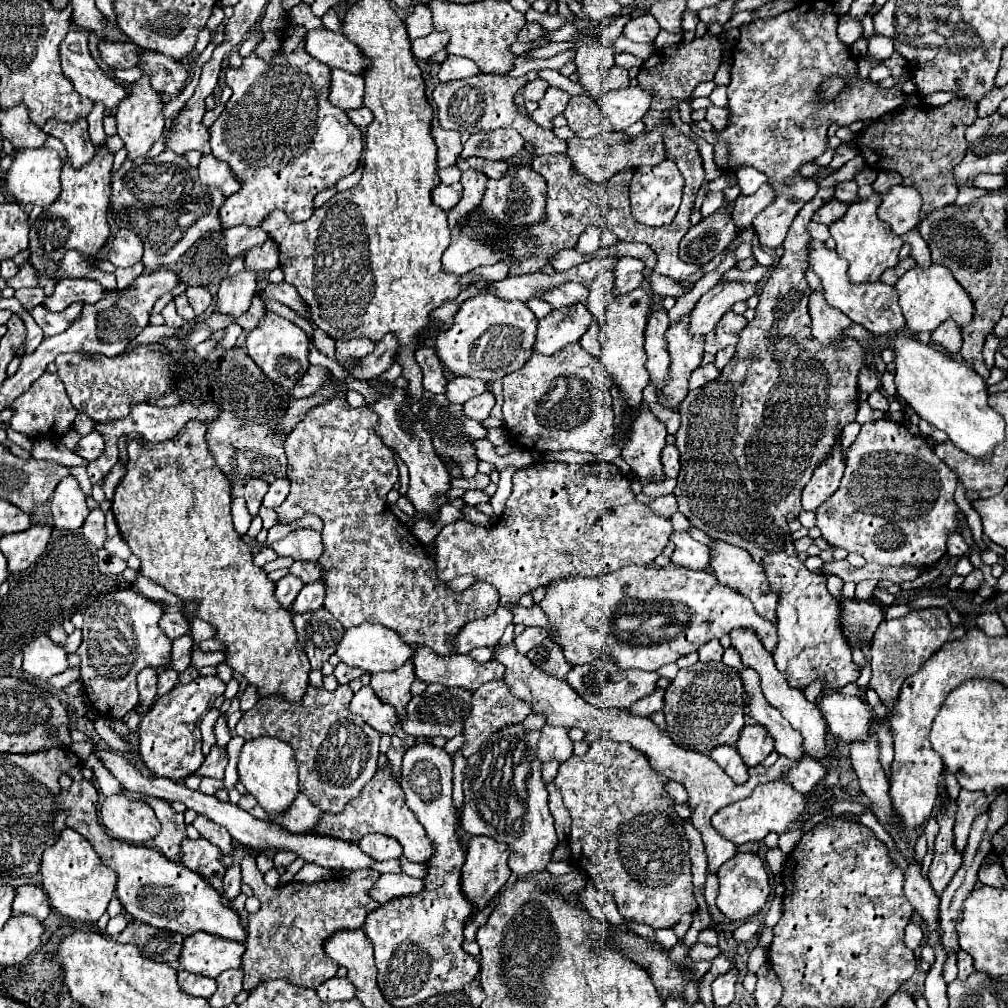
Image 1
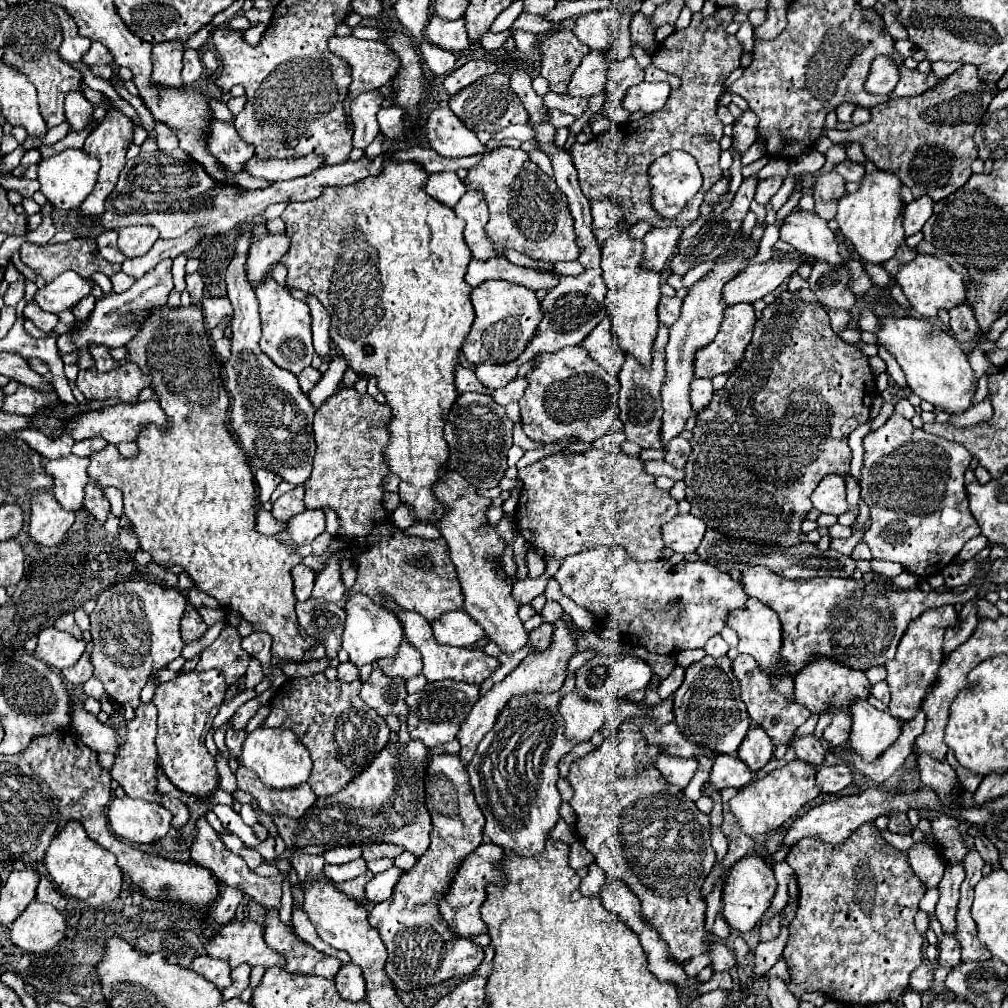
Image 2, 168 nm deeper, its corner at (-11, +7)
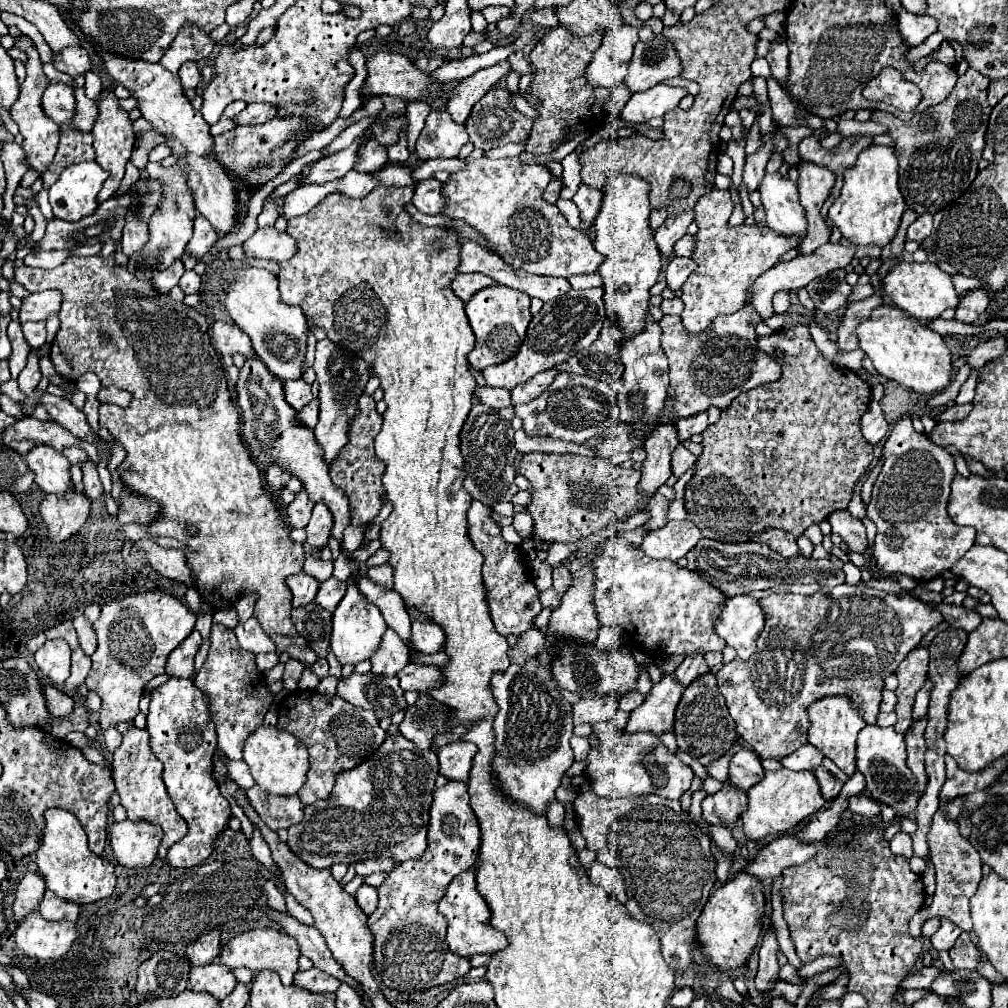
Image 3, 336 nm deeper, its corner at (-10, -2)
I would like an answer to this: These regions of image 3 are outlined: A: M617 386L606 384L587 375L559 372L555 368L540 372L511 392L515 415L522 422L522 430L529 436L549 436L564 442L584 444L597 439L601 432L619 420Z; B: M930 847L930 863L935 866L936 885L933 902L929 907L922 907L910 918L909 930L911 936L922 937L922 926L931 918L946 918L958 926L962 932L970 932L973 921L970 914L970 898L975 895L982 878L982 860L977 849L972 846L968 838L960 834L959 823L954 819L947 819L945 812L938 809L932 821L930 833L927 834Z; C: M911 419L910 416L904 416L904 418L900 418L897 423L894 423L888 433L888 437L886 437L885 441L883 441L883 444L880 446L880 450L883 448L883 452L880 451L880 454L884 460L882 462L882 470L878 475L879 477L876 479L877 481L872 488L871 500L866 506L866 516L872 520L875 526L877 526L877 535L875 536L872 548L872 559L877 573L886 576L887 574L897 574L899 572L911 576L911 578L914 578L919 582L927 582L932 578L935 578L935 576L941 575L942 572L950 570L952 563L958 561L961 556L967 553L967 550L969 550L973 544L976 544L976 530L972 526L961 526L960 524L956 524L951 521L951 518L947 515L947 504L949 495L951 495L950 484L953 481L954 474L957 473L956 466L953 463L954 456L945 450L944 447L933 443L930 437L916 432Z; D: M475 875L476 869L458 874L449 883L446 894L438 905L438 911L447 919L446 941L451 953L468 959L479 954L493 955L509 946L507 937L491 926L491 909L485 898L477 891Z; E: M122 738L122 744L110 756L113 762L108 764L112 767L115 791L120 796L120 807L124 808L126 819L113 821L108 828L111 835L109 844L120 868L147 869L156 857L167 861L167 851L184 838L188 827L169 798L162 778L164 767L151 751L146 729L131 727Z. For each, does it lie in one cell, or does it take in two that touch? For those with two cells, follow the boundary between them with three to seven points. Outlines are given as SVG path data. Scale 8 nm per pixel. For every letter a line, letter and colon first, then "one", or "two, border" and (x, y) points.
A: two, border (560, 372), (538, 395), (526, 403), (516, 403), (513, 406)
B: one
C: one
D: one
E: two, border (126, 819), (147, 821), (162, 830), (157, 848), (158, 856)

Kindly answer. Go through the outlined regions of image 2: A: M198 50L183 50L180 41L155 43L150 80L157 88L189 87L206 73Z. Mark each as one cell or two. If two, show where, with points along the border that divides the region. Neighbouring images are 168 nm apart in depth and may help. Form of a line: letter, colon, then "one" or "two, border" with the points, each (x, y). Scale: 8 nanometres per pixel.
A: two, border (183, 50), (180, 75), (184, 86)

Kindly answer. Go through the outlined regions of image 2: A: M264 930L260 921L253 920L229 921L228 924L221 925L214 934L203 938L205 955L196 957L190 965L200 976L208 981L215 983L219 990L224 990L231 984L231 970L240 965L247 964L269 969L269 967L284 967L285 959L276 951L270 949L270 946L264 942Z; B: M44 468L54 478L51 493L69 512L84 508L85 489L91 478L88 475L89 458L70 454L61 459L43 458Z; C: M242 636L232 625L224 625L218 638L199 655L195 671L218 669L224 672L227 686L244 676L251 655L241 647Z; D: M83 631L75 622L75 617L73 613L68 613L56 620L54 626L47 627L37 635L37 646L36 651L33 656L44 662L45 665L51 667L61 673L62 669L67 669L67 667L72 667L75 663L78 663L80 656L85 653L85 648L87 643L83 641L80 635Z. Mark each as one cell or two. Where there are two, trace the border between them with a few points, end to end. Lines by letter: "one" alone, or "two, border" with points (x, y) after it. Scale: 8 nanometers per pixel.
A: two, border (205, 954), (213, 958), (225, 959), (231, 969)
B: one
C: one
D: two, border (53, 627), (66, 632), (79, 636)

